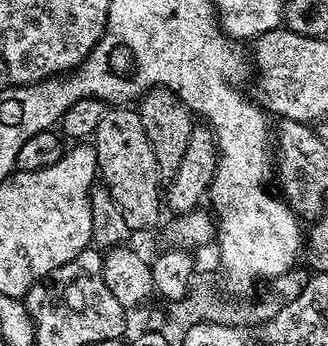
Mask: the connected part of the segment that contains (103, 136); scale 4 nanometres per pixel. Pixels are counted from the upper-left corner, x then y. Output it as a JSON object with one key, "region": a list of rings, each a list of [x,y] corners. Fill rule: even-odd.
{"region":[[[131,107],[108,108],[105,119],[97,123],[93,148],[98,176],[113,195],[127,226],[133,231],[153,228],[159,221],[159,209],[161,213],[161,178],[138,112]]]}

